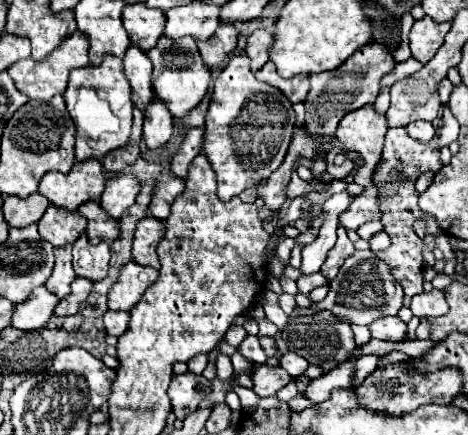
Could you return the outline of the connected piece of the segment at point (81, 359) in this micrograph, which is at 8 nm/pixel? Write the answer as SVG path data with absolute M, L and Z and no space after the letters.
M66 348L58 352L54 356L52 370L82 376L88 382L88 392L90 392L88 404L92 404L96 410L100 410L100 406L108 400L112 380L116 378L116 372L112 368L108 368L102 360L94 358L84 348Z

